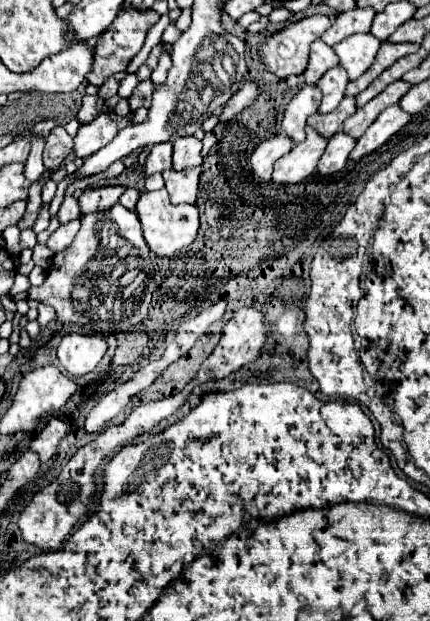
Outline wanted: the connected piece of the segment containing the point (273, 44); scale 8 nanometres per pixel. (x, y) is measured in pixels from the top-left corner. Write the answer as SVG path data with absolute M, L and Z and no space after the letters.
M309 16L309 18L301 18L281 30L277 30L275 34L271 34L269 38L265 38L259 48L259 60L263 62L265 70L269 70L271 74L275 74L277 78L287 78L291 74L303 74L307 68L307 60L309 60L309 44L313 40L317 40L327 28L331 26L327 16Z

